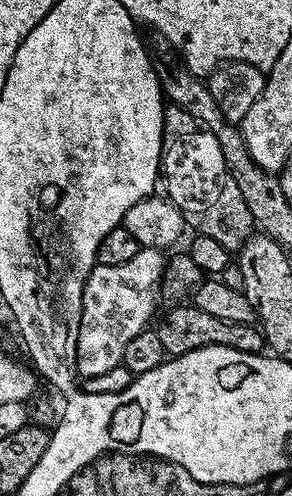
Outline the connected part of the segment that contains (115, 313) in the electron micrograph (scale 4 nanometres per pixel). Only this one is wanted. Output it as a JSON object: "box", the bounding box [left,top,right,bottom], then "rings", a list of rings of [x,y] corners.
{"box":[74,247,165,379],"rings":[[[158,247],[140,249],[137,257],[125,261],[125,265],[96,265],[87,278],[83,290],[83,312],[74,332],[75,341],[75,370],[83,379],[92,379],[109,369],[120,366],[123,362],[125,345],[137,337],[137,333],[148,330],[151,318],[154,320],[155,306],[160,306],[159,282],[163,280],[163,264],[165,255]]]}

